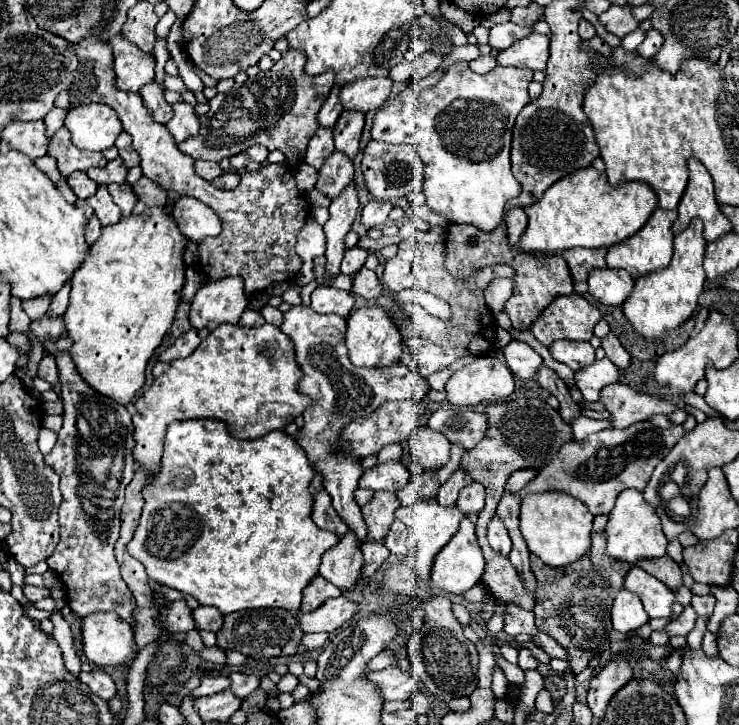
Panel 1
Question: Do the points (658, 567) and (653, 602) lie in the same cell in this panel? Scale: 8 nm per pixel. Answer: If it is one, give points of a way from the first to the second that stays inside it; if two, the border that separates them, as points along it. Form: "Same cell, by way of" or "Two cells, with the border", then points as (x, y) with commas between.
Two cells, with the border (640, 565), (642, 570), (663, 582), (670, 590), (675, 591)

